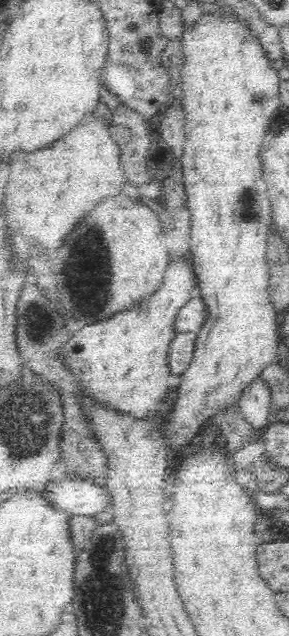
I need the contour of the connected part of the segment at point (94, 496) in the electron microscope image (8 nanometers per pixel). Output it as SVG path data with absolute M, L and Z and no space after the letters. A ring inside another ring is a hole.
M66 476L69 479L63 479L63 481L57 481L57 483L51 483L51 503L59 510L63 510L70 513L71 516L93 516L97 513L101 513L104 510L110 510L112 505L112 495L110 492L100 484L96 484L90 479L75 479L75 476Z

